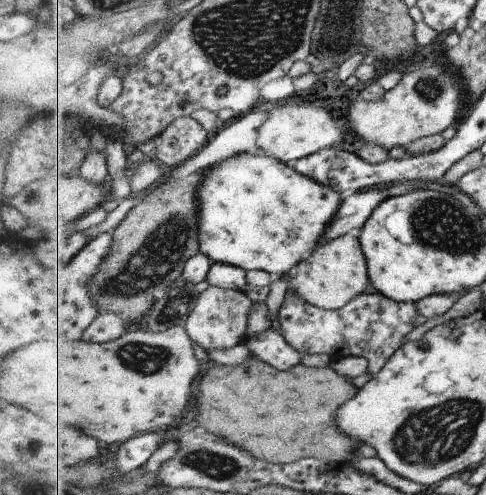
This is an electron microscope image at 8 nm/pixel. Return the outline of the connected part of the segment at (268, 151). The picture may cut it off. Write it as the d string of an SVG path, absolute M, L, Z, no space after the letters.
M291 102L285 107L271 109L266 122L259 126L257 138L258 148L263 154L289 165L319 150L329 149L337 142L343 142L343 130L333 121L329 110L301 102Z

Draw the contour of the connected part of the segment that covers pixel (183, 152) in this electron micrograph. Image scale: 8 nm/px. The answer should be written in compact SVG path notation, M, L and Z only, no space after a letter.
M182 117L154 139L155 149L152 156L158 162L173 168L200 153L211 137L199 122L195 122L193 118Z

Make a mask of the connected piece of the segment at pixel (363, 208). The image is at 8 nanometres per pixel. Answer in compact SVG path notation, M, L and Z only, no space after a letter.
M371 188L373 192L357 192L348 194L343 199L343 206L335 218L335 224L331 222L327 234L323 234L322 244L327 244L331 240L343 237L349 233L359 233L363 226L367 226L369 218L373 216L375 210L387 202L387 194L381 192L379 188Z

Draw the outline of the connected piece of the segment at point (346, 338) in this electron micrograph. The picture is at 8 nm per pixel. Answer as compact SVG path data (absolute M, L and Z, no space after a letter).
M289 284L276 326L287 343L299 350L302 356L327 354L332 361L349 356L365 357L368 360L368 373L373 378L383 370L391 356L404 346L405 338L417 327L413 322L417 316L417 303L398 302L378 292L359 294L351 304L339 310L325 310L308 304Z

